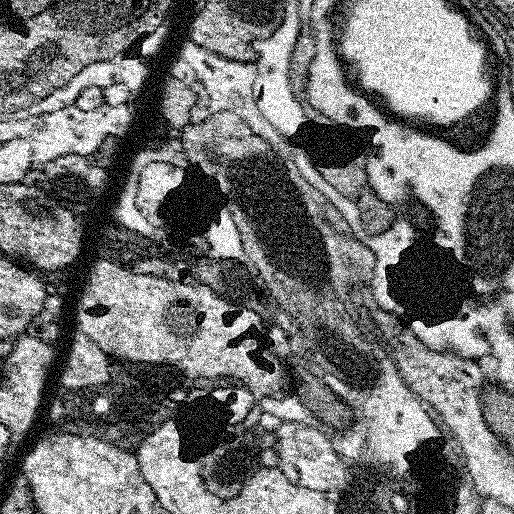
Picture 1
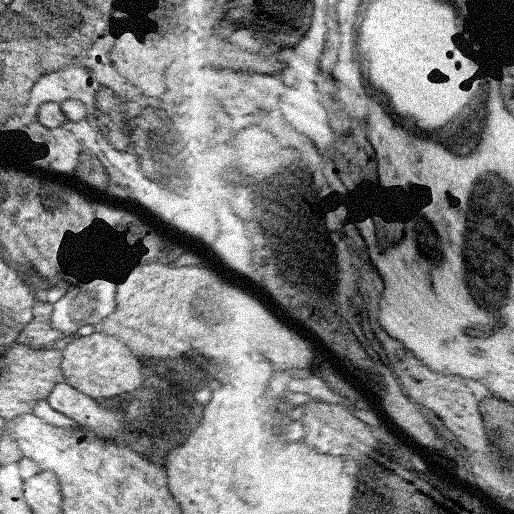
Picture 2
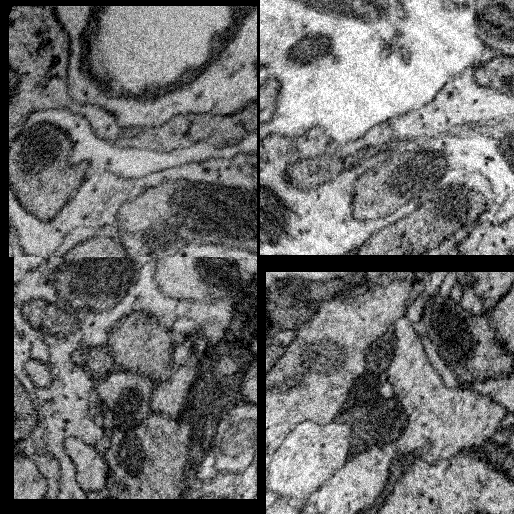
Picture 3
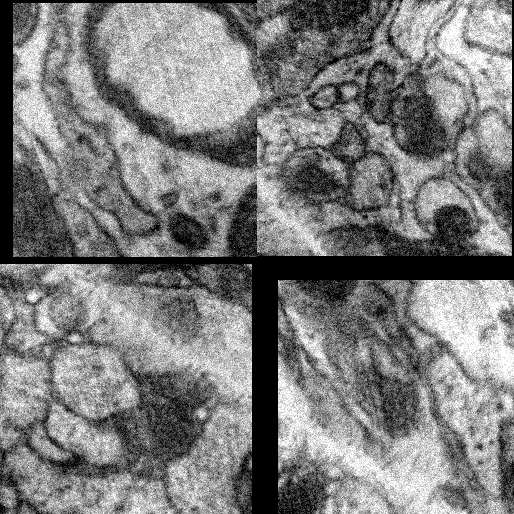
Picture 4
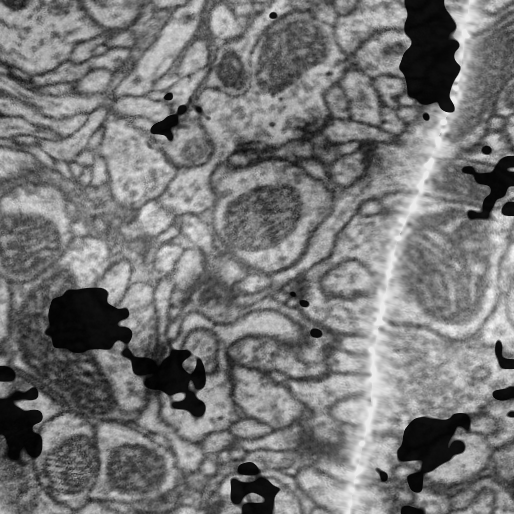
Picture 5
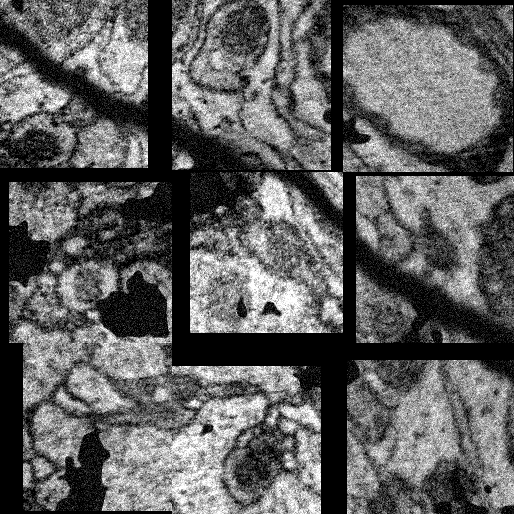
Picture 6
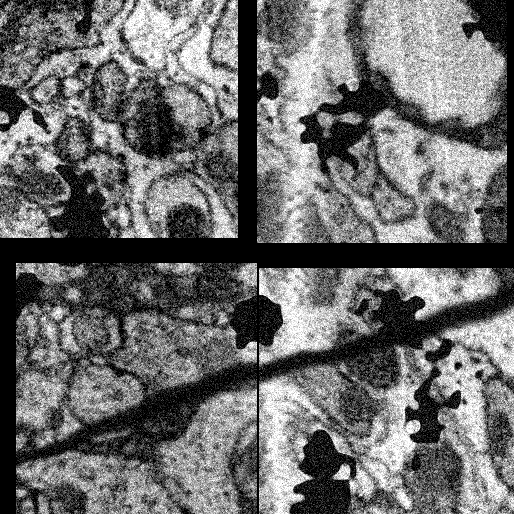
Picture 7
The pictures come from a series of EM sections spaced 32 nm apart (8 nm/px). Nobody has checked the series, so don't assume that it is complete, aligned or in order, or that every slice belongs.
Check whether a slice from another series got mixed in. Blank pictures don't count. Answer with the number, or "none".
5

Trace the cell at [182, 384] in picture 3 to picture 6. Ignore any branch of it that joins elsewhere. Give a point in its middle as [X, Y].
[95, 196]

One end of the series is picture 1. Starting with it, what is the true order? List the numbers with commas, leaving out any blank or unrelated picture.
1, 6, 2, 4, 7, 3

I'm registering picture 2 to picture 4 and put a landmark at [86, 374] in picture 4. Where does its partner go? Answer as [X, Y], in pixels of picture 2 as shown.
[93, 360]

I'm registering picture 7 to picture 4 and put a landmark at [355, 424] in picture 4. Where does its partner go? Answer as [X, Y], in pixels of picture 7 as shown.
[335, 373]

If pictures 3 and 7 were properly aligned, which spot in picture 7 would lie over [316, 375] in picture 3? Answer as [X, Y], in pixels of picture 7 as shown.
[198, 368]

